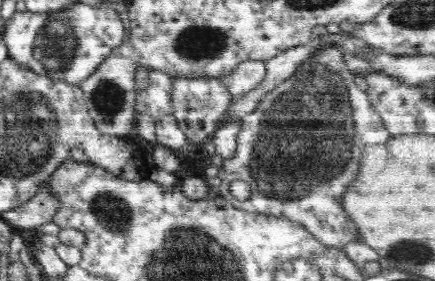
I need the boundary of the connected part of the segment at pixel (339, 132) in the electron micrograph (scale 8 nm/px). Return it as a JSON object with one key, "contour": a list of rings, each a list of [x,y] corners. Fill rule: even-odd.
{"contour":[[[335,45],[322,48],[311,60],[302,64],[293,77],[280,83],[273,91],[261,92],[255,109],[241,118],[235,155],[224,160],[218,169],[221,179],[219,193],[233,207],[251,213],[286,217],[302,224],[329,249],[341,250],[347,243],[361,239],[357,226],[343,209],[343,193],[359,175],[363,149],[365,145],[385,143],[392,138],[381,116],[373,109],[368,92],[355,83],[355,75],[343,62],[344,55],[343,49],[335,48]],[[236,179],[249,184],[251,197],[246,201],[239,202],[230,193],[229,184]]]}

